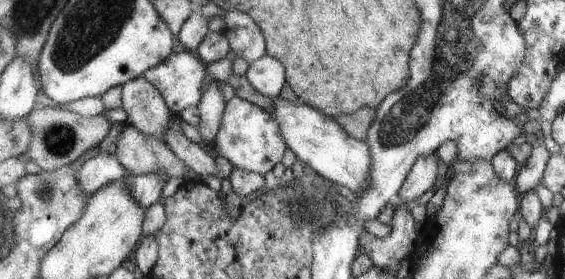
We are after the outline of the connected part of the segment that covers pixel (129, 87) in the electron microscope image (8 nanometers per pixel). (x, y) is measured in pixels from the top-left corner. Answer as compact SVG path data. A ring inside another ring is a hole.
M143 75L127 81L120 89L124 121L144 135L162 139L172 119L163 95Z

